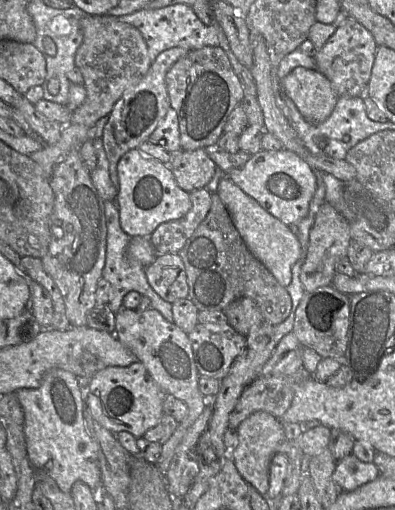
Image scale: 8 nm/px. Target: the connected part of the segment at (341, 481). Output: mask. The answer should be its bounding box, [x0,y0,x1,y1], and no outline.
[332,454,379,492]

